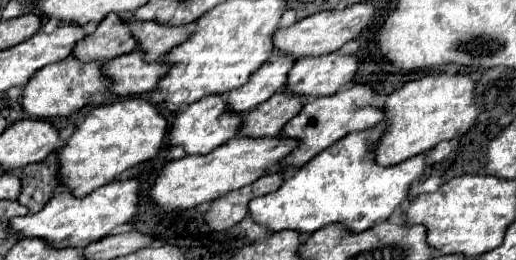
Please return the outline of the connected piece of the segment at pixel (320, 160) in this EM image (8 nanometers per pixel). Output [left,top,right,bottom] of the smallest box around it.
[250,125,426,235]

